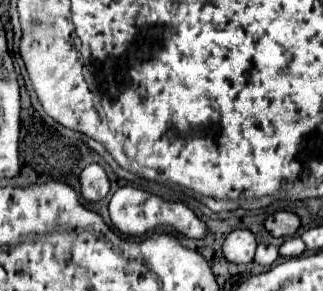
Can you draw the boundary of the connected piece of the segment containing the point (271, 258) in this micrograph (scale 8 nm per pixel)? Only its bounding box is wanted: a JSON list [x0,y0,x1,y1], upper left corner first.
[255,244,279,266]

